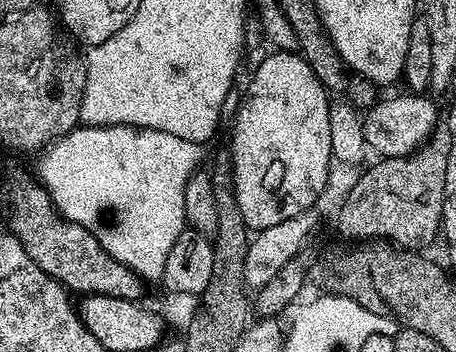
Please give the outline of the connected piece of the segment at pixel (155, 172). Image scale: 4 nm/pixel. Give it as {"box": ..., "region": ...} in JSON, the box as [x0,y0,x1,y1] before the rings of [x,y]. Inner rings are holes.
{"box":[37,124,205,281],"region":[[[118,124],[117,126],[93,126],[92,128],[80,126],[74,132],[65,133],[61,139],[55,141],[50,148],[46,149],[38,157],[38,160],[40,160],[37,179],[42,184],[43,189],[51,195],[51,203],[59,215],[66,218],[69,222],[89,230],[89,234],[93,234],[97,238],[97,242],[101,242],[103,249],[113,259],[130,266],[137,275],[143,277],[144,281],[158,281],[165,270],[165,258],[169,254],[169,249],[173,247],[173,242],[177,242],[177,238],[185,230],[187,222],[185,218],[185,186],[189,182],[191,175],[202,165],[199,163],[203,160],[203,151],[205,151],[204,145],[197,142],[189,142],[189,138],[177,138],[177,134],[165,134],[165,130],[134,128],[124,124]]]}

